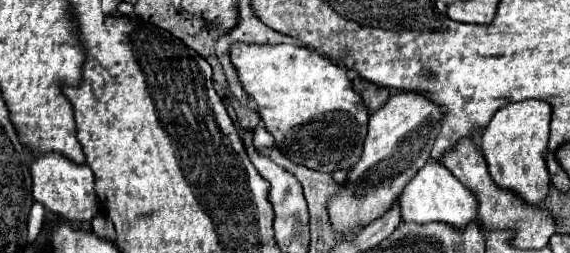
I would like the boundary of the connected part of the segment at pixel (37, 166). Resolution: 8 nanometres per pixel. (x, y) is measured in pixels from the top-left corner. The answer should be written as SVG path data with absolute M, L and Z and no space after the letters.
M61 153L33 155L31 175L33 175L33 197L45 205L47 211L61 215L65 221L91 221L99 211L99 201L93 191L93 171L89 165L75 165L75 161L63 157Z

